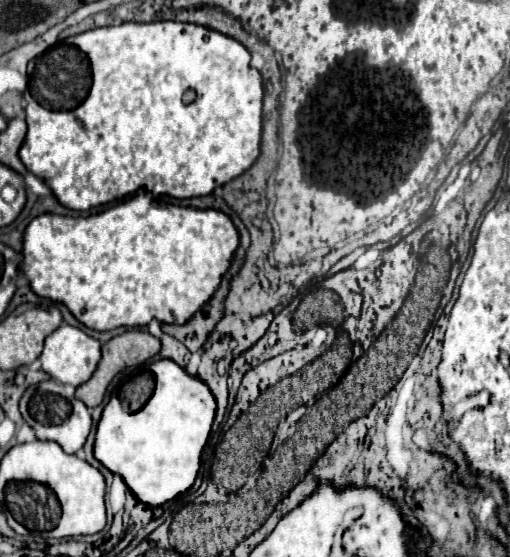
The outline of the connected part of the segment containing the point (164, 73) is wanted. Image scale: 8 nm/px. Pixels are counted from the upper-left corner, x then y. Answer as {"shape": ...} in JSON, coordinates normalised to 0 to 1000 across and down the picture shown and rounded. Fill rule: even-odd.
{"shape":[[[243,39],[235,47],[216,50],[184,50],[161,57],[153,65],[133,68],[122,83],[102,83],[90,90],[67,118],[55,151],[55,183],[51,183],[51,219],[55,241],[39,266],[39,287],[55,302],[55,309],[82,320],[118,366],[141,377],[173,377],[180,370],[200,370],[224,359],[239,359],[251,348],[271,341],[286,341],[302,352],[325,348],[341,355],[380,355],[408,352],[420,338],[439,334],[463,316],[478,312],[510,280],[510,251],[514,251],[514,176],[518,176],[518,147],[514,133],[502,122],[490,122],[490,93],[459,68],[412,54],[392,43],[361,43],[361,39]],[[376,158],[384,165],[380,183],[361,187],[357,169]]]}

